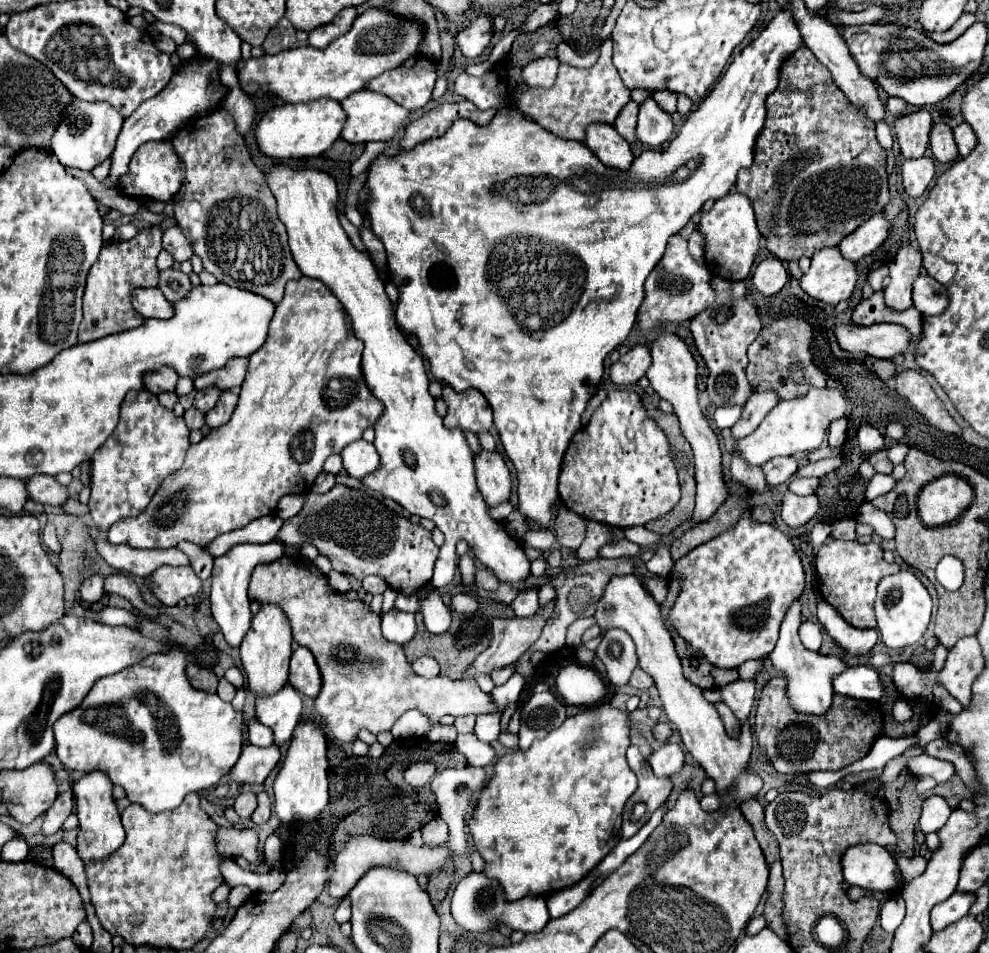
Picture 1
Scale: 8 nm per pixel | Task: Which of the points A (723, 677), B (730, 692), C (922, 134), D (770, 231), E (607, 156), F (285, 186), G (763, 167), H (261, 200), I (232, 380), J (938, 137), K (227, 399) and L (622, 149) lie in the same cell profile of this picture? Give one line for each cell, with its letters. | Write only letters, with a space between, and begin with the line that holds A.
A
B
C
D G
E L
F
H
I
J
K

